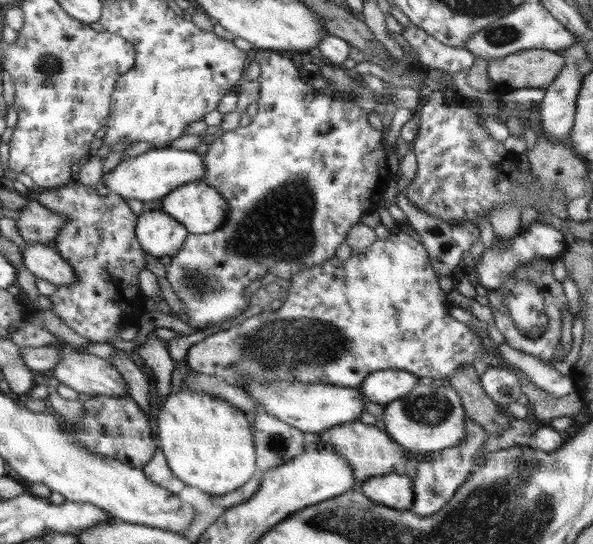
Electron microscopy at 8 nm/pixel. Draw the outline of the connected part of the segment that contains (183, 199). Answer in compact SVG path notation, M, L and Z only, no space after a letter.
M201 180L180 185L161 200L161 210L182 223L190 234L213 233L228 214L227 200Z

